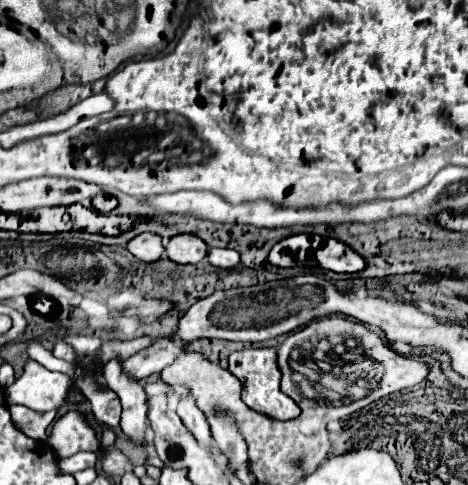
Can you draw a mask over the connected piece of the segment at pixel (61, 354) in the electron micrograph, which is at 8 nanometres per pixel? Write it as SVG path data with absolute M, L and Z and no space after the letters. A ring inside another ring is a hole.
M59 341L54 345L54 356L60 359L64 359L72 364L77 364L77 356L74 349L69 344Z

